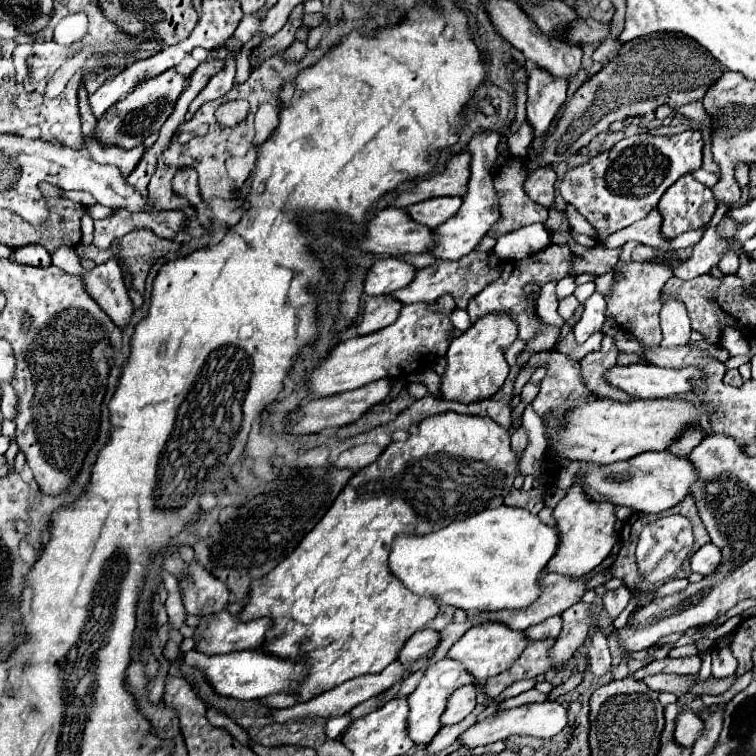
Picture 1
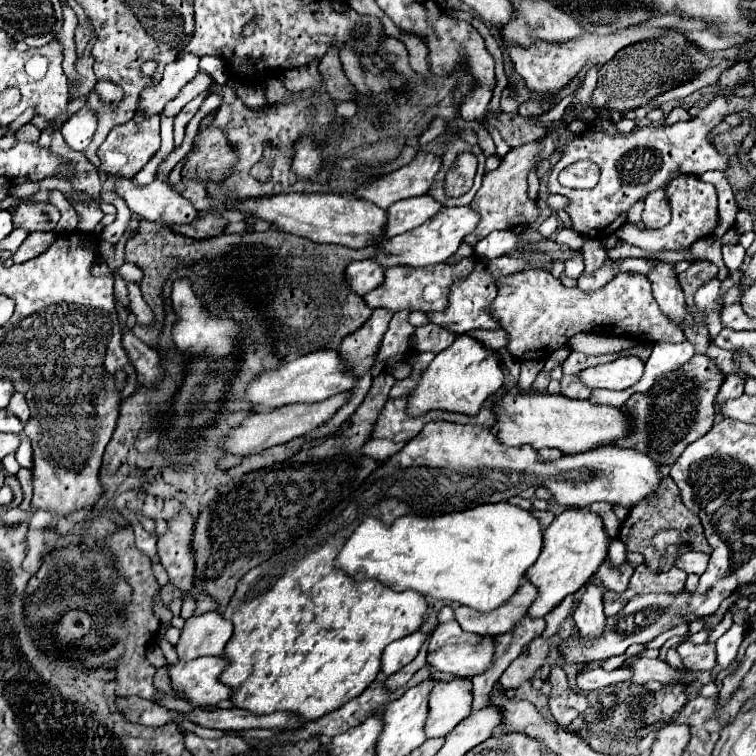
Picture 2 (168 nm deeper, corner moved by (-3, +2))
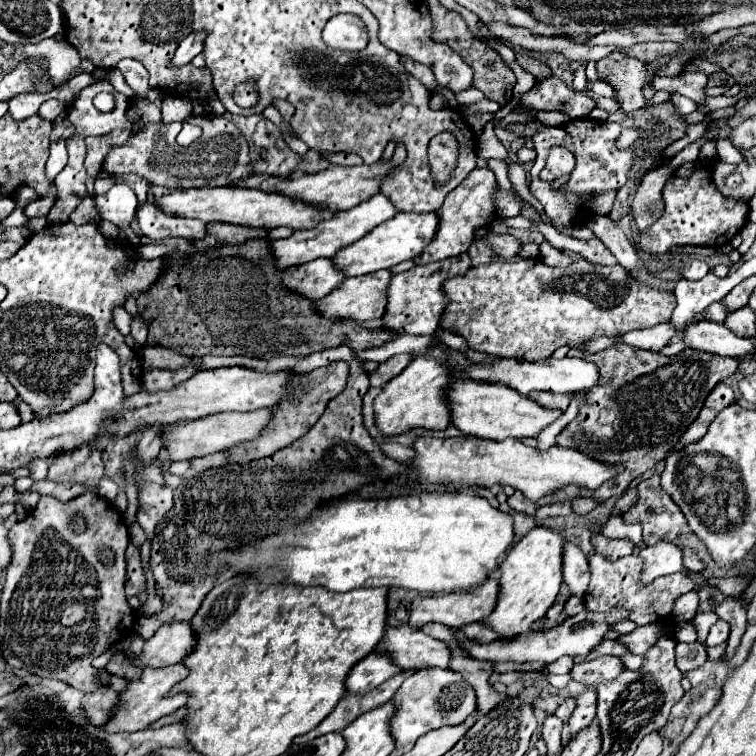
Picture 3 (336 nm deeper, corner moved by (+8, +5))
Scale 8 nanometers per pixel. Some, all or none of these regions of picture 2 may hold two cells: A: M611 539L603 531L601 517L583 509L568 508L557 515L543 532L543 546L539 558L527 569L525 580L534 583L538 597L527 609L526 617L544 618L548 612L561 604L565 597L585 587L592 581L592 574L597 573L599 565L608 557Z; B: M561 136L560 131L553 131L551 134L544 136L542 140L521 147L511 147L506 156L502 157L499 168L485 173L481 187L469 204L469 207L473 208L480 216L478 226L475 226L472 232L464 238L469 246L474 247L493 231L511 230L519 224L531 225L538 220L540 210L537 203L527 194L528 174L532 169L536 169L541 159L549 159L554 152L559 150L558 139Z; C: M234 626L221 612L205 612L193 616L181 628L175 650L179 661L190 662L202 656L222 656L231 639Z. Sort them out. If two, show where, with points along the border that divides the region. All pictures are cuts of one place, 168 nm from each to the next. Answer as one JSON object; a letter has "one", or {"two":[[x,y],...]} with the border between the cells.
{"A":"one","B":"one","C":"one"}

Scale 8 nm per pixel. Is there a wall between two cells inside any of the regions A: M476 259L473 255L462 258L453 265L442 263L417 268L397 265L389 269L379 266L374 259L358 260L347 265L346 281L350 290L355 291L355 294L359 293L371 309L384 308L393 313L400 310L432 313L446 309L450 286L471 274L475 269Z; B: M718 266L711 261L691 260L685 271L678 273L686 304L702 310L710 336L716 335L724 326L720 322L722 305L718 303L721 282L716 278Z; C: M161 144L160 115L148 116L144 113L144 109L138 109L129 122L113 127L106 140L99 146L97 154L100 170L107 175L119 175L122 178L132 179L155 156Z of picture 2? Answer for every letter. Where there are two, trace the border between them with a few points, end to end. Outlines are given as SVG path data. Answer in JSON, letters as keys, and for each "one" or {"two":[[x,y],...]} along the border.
{"A":{"two":[[386,269],[382,282],[362,297]]},"B":{"two":[[715,278],[712,277],[694,292],[694,304]]},"C":"one"}

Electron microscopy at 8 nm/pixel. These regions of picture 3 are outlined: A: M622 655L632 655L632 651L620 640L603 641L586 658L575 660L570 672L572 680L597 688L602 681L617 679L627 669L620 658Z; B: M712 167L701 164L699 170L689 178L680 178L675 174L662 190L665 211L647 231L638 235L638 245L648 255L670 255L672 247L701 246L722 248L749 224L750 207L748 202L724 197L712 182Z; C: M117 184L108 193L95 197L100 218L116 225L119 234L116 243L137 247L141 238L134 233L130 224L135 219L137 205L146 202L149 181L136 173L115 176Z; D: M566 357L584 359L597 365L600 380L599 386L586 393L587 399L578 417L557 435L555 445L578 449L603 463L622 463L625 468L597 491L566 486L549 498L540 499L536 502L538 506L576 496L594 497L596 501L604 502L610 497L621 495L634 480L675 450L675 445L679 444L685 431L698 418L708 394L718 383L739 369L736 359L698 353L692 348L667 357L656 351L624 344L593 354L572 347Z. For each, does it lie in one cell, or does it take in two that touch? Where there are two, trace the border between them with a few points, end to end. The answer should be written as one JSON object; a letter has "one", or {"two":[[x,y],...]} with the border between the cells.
{"A":{"two":[[619,656],[605,655],[591,660],[584,659]]},"B":"one","C":{"two":[[117,182],[126,183],[133,190],[139,202]]},"D":"one"}

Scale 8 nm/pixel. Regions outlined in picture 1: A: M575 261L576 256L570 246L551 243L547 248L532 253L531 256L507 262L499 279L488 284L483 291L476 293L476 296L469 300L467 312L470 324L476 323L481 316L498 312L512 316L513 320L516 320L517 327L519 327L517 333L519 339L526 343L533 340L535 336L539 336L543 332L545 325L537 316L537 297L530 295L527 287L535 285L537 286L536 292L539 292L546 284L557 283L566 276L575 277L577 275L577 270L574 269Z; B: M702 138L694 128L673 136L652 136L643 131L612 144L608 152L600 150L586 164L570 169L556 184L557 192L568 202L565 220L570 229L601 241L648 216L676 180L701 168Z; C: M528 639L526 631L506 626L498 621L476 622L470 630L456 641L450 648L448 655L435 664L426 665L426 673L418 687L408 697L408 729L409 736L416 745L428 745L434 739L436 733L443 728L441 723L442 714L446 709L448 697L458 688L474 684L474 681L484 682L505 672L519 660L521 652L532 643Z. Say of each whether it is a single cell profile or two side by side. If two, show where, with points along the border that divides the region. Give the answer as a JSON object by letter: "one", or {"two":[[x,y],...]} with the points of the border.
{"A":"one","B":{"two":[[568,203],[596,230],[598,238]]},"C":{"two":[[447,655],[456,658],[476,679]]}}

